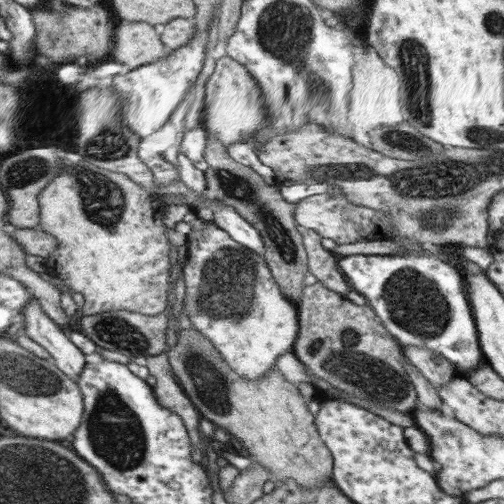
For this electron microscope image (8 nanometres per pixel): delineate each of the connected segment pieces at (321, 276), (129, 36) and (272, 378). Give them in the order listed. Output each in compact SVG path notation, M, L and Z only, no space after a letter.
M296 224L296 226L307 256L306 266L308 272L321 285L326 286L328 290L347 295L351 289L336 266L337 257L334 251L326 250L321 246L321 236L317 232L309 228L303 228L299 224Z
M120 22L116 28L116 40L113 41L113 60L135 69L159 60L166 56L167 50L160 41L157 29L146 22Z
M179 328L179 338L175 346L171 347L171 354L179 356L169 358L169 364L173 366L173 372L180 379L181 386L184 387L185 394L188 394L193 406L205 419L214 424L219 434L223 432L232 434L248 452L247 456L250 459L261 464L265 470L269 470L274 483L279 484L291 478L303 488L319 488L330 481L332 456L329 456L327 448L321 444L320 432L315 432L316 422L313 422L313 416L301 402L295 384L285 379L275 366L257 380L241 378L195 328L189 330Z

